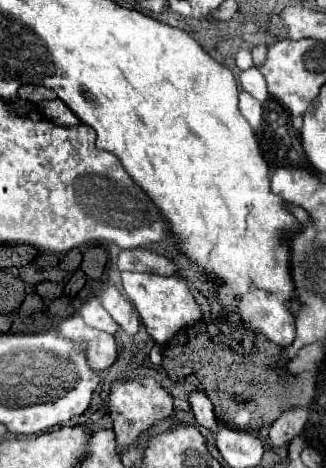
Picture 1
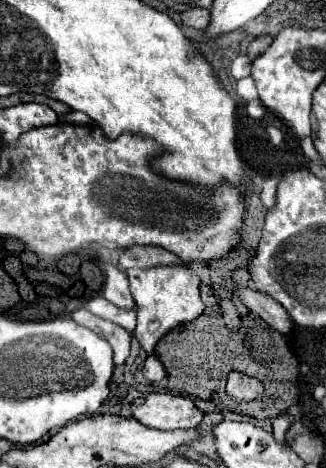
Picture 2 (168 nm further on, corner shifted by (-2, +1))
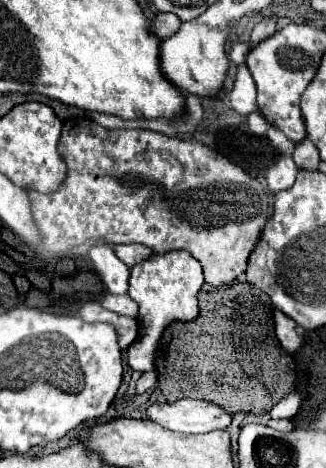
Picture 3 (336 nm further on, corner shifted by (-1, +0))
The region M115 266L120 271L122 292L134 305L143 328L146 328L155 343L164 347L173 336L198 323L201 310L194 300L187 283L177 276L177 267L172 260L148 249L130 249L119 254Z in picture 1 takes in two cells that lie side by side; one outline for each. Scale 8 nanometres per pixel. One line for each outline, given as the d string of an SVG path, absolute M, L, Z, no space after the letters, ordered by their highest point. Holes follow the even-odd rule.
M130 249L119 254L115 266L121 272L142 272L162 276L177 274L172 260L148 249Z
M121 272L121 286L125 297L134 305L143 328L146 328L155 343L164 347L173 336L198 323L201 310L194 300L191 289L187 283L177 275L162 276L142 272Z

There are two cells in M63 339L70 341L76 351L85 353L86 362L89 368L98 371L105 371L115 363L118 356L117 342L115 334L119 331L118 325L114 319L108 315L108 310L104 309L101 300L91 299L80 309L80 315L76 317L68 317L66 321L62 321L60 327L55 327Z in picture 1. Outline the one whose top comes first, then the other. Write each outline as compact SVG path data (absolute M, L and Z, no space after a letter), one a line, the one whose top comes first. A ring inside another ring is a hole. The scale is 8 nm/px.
M91 299L80 309L80 316L90 327L104 331L105 333L116 334L119 331L114 319L108 315L108 310L104 309L101 300Z
M82 316L68 317L60 327L55 327L63 339L70 341L76 351L85 353L89 368L105 371L115 363L118 356L115 334L105 333L86 325Z

